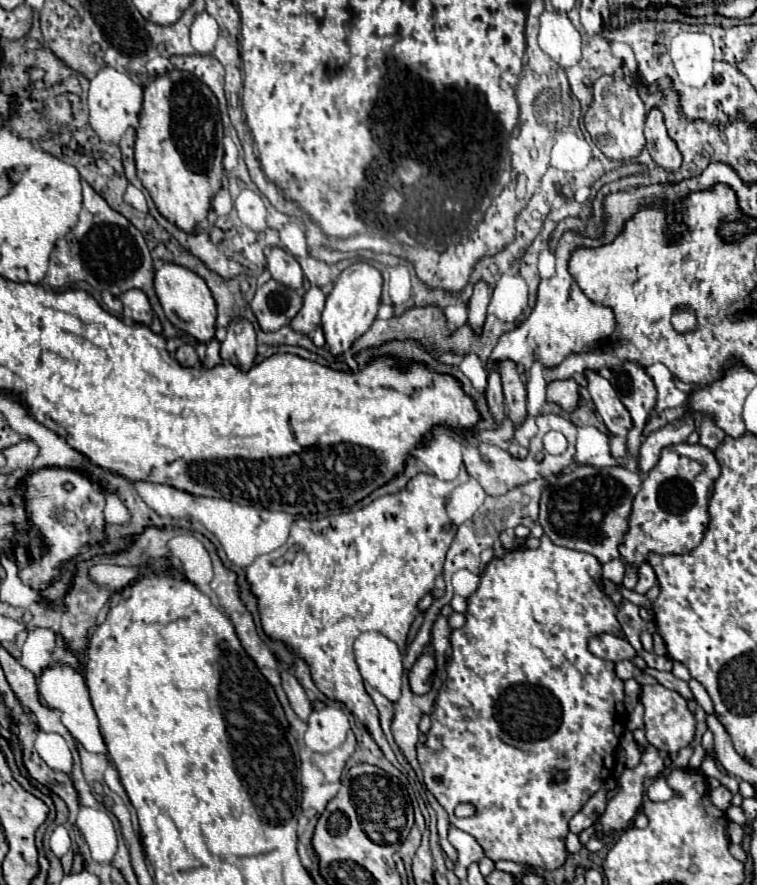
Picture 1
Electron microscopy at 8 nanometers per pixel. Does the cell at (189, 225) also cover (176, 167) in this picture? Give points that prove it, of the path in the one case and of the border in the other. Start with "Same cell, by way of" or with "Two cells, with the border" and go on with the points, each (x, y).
Same cell, by way of (186, 222)

